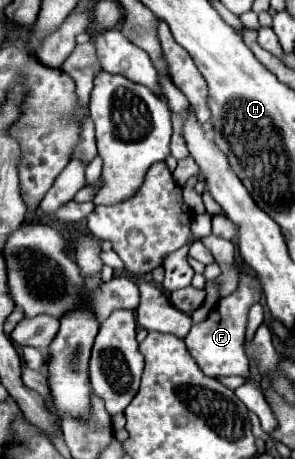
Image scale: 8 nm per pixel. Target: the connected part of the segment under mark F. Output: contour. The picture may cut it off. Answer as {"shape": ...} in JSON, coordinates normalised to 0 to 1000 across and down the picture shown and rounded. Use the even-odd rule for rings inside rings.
{"shape":[[[820,601],[807,632],[780,641],[766,654],[753,649],[759,662],[732,662],[705,693],[685,706],[658,706],[644,728],[624,736],[637,767],[698,819],[820,819],[834,824],[834,832],[854,832],[844,784],[827,771],[827,723],[841,671],[881,654],[881,641],[888,632],[875,623],[875,606]]]}

